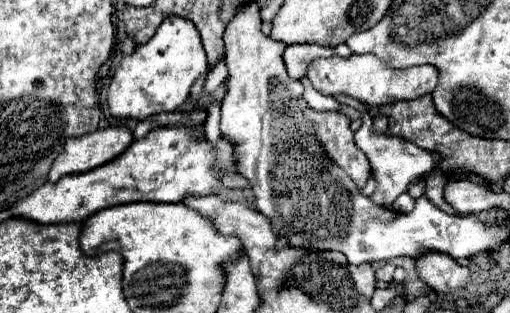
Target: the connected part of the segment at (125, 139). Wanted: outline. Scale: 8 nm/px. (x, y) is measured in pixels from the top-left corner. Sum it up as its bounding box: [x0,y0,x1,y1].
[48,127,132,183]

